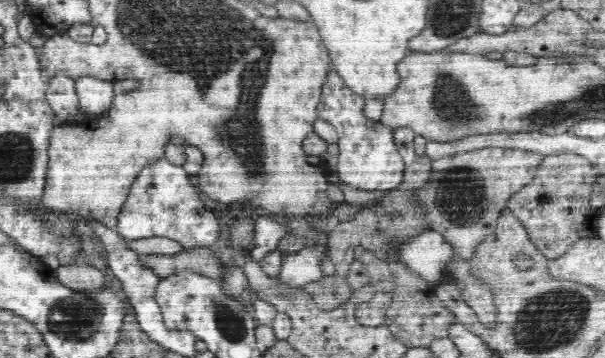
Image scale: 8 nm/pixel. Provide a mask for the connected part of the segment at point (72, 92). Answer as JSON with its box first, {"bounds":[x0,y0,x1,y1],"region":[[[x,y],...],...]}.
{"bounds":[45,72,87,127],"region":[[[56,72],[47,82],[45,98],[58,118],[57,127],[77,127],[87,121],[79,107],[75,81],[66,77],[64,72]]]}

